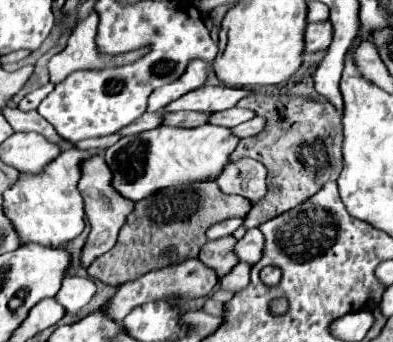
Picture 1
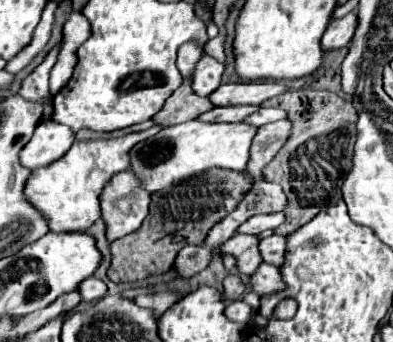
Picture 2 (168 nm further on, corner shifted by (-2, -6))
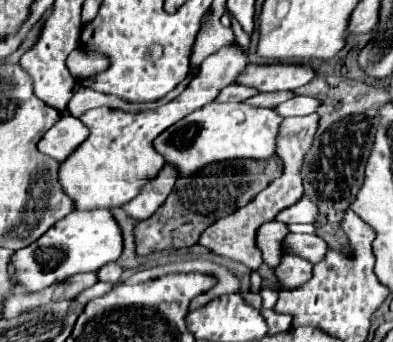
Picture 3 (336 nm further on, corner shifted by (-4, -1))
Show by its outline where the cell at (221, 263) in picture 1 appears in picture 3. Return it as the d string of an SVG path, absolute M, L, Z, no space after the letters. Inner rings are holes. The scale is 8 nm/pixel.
M268 221L260 225L256 233L256 245L262 253L262 261L270 267L276 267L280 263L280 257L284 255L282 251L282 239L286 237L288 227L278 221Z

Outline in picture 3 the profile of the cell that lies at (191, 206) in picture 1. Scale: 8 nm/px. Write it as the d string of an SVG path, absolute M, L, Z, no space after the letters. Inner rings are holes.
M272 155L270 159L264 161L236 159L236 161L210 163L190 177L178 177L164 205L152 217L136 225L134 229L136 253L150 255L164 249L192 247L208 225L248 205L270 181L274 181L280 175L282 175L282 161L280 157Z

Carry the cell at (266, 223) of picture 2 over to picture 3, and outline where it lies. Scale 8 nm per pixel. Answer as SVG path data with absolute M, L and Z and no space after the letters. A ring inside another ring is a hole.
M302 197L296 205L280 211L274 219L282 223L312 223L316 215L318 215L318 207L308 197Z

